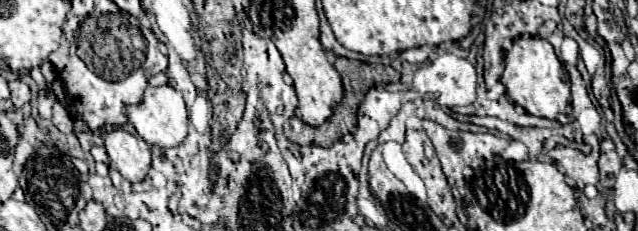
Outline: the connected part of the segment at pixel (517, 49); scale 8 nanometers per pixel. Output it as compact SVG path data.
M519 36L513 40L513 48L505 56L505 72L501 82L507 88L507 96L533 116L555 118L559 112L565 112L571 100L567 72L557 60L553 46L543 38Z

